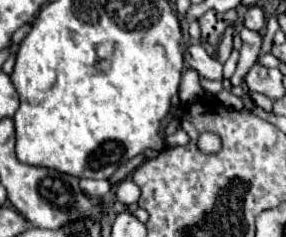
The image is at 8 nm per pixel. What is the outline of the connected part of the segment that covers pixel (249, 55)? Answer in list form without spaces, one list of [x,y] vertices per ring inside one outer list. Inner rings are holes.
[[[242,29],[240,31],[240,37],[242,37],[242,49],[240,49],[240,59],[238,59],[238,67],[236,67],[236,73],[232,75],[232,85],[240,85],[242,77],[248,73],[248,69],[254,65],[256,61],[256,55],[260,51],[260,43],[262,43],[262,37],[260,33],[256,31],[246,31]]]

